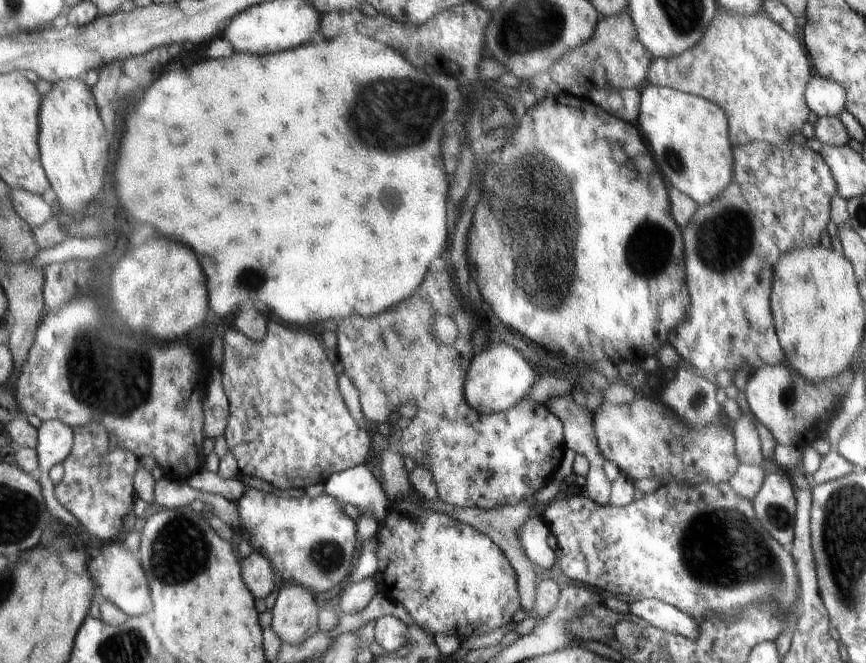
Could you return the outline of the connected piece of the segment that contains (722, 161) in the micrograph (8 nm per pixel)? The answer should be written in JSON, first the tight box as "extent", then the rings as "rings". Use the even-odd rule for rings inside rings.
{"extent":[638,86,733,204],"rings":[[[646,86],[642,90],[642,102],[640,102],[640,118],[638,118],[642,134],[648,138],[648,144],[652,148],[654,160],[664,174],[664,178],[678,188],[680,192],[687,194],[696,204],[708,202],[710,198],[716,198],[730,182],[732,178],[733,144],[728,138],[728,122],[724,112],[708,102],[706,98],[698,98],[692,94],[684,94],[672,88],[660,88],[660,86]]]}

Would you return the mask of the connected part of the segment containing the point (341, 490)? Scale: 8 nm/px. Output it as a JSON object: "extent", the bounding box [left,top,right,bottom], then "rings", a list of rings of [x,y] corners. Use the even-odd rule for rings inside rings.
{"extent":[324,465,386,518],"rings":[[[366,465],[352,467],[352,470],[332,474],[328,478],[324,492],[332,494],[332,498],[340,498],[344,504],[352,504],[366,512],[368,508],[374,510],[376,518],[386,516],[386,496],[380,490],[380,484],[372,476],[376,474]]]}

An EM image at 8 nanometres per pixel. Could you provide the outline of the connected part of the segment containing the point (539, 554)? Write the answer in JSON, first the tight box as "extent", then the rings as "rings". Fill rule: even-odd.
{"extent":[520,518,554,568],"rings":[[[530,518],[520,532],[520,542],[528,558],[542,568],[554,566],[554,552],[546,546],[546,538],[548,538],[548,528],[538,518]]]}

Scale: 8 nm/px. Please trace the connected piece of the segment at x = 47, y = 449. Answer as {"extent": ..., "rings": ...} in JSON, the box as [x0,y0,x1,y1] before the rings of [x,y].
{"extent":[36,419,79,527],"rings":[[[52,419],[42,421],[37,429],[36,452],[39,462],[39,482],[48,511],[65,523],[77,527],[79,521],[56,499],[49,471],[54,464],[63,463],[73,449],[73,430],[64,421]]]}

